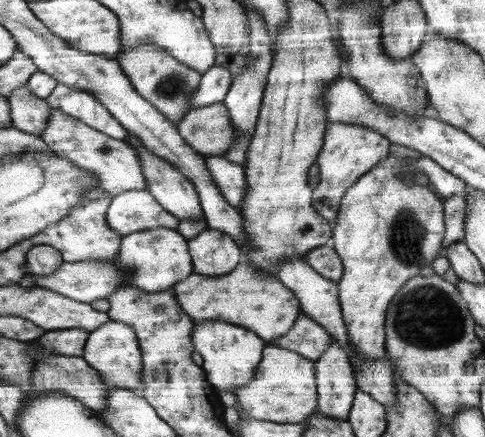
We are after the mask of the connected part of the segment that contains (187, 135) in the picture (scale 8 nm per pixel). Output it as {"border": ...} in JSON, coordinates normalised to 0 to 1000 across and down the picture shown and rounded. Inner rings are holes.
{"border":[[[458,233],[396,247],[363,288],[388,332],[433,357],[460,357],[495,307]]]}

